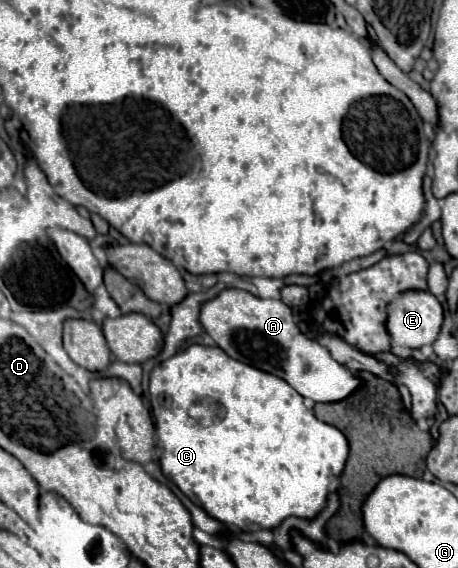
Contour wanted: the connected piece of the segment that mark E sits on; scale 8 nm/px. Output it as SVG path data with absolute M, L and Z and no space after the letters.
M404 291L386 307L386 331L396 345L420 349L422 345L432 345L436 341L442 317L442 305L430 291Z

